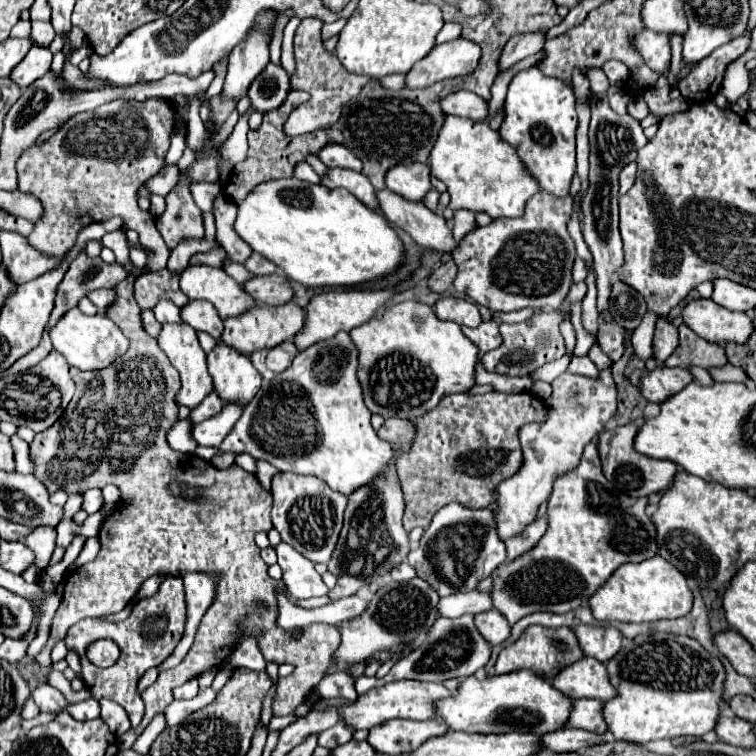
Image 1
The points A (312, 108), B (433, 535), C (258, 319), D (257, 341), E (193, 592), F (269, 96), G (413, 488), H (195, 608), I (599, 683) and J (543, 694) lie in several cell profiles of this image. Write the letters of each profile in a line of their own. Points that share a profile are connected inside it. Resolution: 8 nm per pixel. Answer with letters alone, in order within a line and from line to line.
A
B
C D
E H
F
G
I
J

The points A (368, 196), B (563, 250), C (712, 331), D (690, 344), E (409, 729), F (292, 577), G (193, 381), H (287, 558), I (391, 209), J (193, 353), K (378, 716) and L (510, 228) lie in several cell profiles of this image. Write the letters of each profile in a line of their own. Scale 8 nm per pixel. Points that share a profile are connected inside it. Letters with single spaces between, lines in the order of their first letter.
A
B L
C
D
E
F H
G J
I
K

